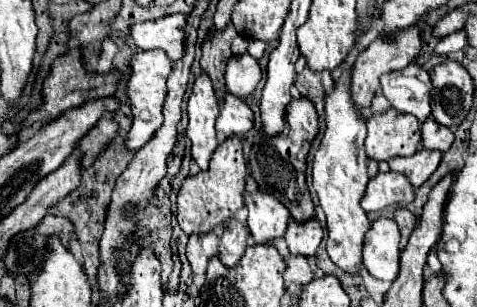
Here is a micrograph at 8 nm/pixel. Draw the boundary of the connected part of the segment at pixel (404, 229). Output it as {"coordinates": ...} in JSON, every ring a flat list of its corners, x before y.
{"coordinates":[[398,207,398,209,394,211,394,219,396,219,398,227,400,227,400,233,402,233,400,247,404,249,404,245,406,245,406,241,408,241,410,233,412,233,412,229,416,227,416,215,414,215,412,211,408,211,406,207]]}

